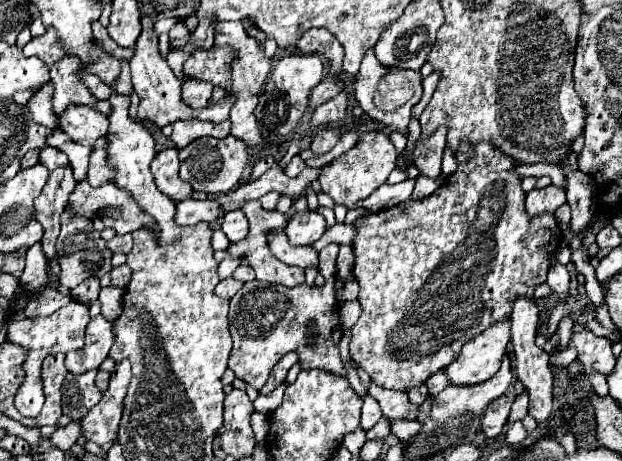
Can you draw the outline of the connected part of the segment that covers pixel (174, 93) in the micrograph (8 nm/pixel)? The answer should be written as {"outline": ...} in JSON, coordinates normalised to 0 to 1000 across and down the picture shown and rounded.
{"outline":[[[230,37],[230,67],[217,93],[217,119],[207,132],[211,141],[211,167],[214,167],[214,193],[223,206],[223,245],[220,258],[227,262],[243,262],[252,275],[265,275],[272,262],[285,262],[285,258],[330,258],[330,262],[346,262],[355,267],[368,254],[371,228],[375,228],[375,210],[365,206],[359,219],[336,228],[330,236],[307,236],[304,228],[297,228],[291,219],[291,184],[294,176],[288,176],[278,154],[272,150],[268,132],[259,128],[256,106],[252,106],[252,76],[246,72],[246,46],[240,37]]]}

